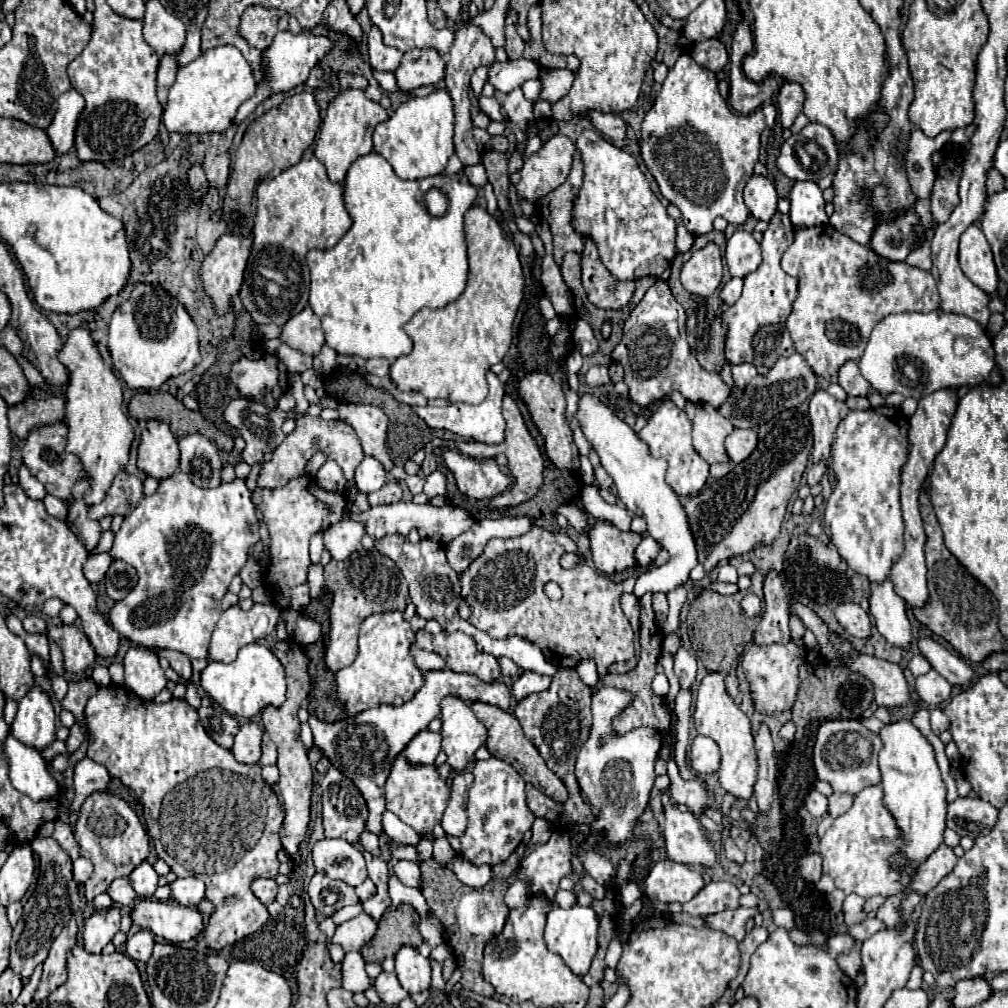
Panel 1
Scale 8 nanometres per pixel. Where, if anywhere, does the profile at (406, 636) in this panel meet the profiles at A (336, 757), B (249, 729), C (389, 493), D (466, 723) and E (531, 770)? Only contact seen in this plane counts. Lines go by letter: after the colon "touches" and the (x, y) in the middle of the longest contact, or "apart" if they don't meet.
A: touches (389, 703)
B: apart
C: apart
D: apart
E: apart

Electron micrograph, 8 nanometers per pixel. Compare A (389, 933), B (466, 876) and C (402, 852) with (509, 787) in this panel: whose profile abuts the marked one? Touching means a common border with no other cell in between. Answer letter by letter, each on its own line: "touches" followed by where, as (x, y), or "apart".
A: apart
B: touches (473, 864)
C: apart

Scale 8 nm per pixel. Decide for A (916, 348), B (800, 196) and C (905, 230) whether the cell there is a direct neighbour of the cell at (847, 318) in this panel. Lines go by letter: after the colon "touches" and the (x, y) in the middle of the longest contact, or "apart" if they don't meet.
A: touches (889, 315)
B: touches (811, 226)
C: touches (884, 256)

